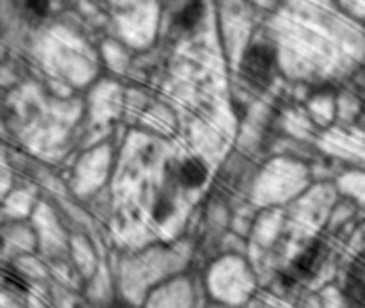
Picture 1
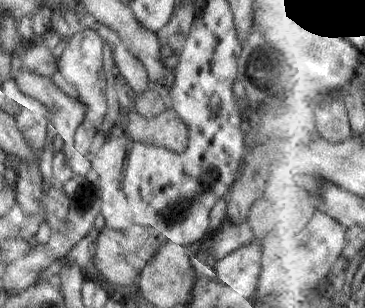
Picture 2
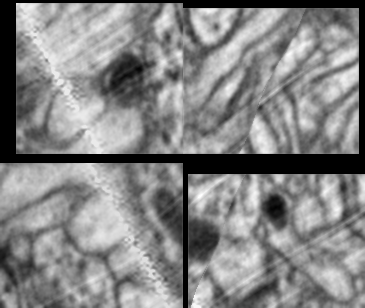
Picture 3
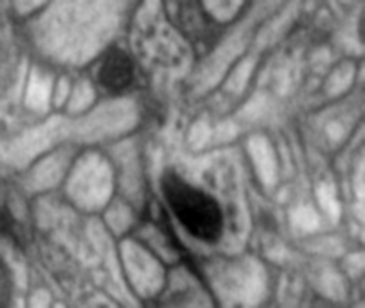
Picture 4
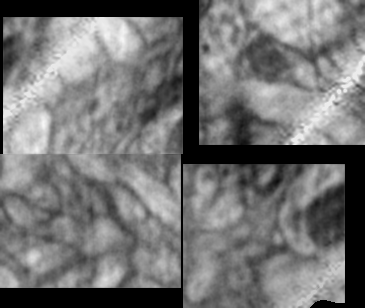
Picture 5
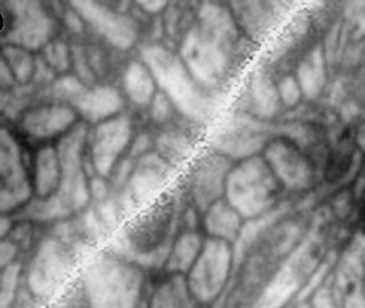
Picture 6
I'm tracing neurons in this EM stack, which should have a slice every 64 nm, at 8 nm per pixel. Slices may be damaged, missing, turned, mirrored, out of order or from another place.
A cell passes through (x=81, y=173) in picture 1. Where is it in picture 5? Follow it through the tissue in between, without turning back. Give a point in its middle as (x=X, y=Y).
(x=106, y=279)

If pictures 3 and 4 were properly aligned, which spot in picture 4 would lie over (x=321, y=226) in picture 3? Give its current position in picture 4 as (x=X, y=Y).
(x=317, y=232)

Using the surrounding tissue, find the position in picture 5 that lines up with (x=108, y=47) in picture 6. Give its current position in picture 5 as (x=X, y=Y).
(x=96, y=184)

